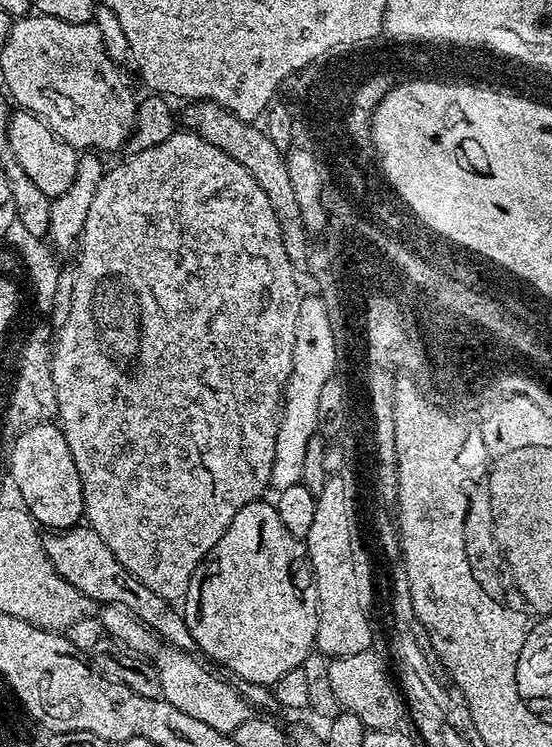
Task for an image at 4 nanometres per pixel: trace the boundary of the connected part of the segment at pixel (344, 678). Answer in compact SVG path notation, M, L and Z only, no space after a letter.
M373 650L362 654L346 654L329 659L328 673L330 687L334 689L334 698L338 698L341 709L358 714L365 729L392 730L402 720L402 697L397 681L390 671L386 660L376 655Z

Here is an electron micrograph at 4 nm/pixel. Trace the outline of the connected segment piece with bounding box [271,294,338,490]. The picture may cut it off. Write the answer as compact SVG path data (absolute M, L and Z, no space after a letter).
M317 295L309 296L306 306L300 309L292 373L287 384L284 385L282 411L276 425L276 449L274 450L271 482L271 487L276 490L294 486L303 481L302 462L306 462L306 446L310 442L310 438L317 435L318 425L321 423L318 406L319 395L326 380L338 368L336 365L336 336L332 333L332 324L327 320L329 319L327 315L315 316L312 313L318 310L320 312L322 303Z

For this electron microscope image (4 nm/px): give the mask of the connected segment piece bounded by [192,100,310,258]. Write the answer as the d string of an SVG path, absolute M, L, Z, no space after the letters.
M197 100L195 103L196 112L194 112L192 120L196 120L200 124L200 128L197 130L198 135L206 142L210 142L210 146L218 146L218 150L230 154L230 158L242 162L242 166L246 166L246 170L250 170L254 182L258 182L258 186L262 186L262 190L266 190L266 194L270 198L270 206L274 206L274 214L280 223L286 250L294 258L302 258L310 243L303 224L302 210L298 208L298 201L295 197L298 185L291 181L285 153L274 144L263 127L262 129L256 128L260 126L238 118L230 110L209 100Z

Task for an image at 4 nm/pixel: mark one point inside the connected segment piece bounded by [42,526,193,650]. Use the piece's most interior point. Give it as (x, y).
(77, 554)

